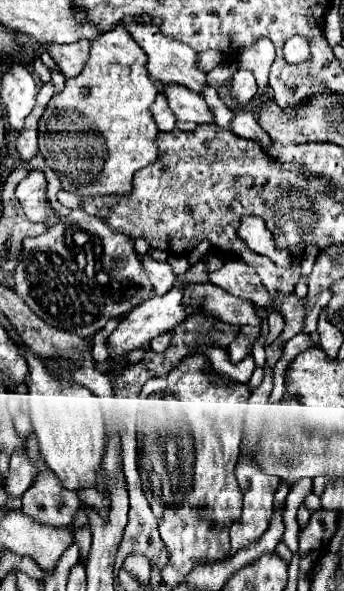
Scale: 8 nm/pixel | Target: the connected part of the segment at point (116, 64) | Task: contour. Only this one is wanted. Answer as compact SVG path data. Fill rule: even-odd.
M118 24L114 30L98 36L92 42L90 58L82 74L66 80L64 90L52 96L38 122L38 150L46 160L46 166L60 178L62 190L80 196L128 194L132 190L134 172L152 164L158 156L158 126L150 112L156 96L158 88L146 70L146 54L130 32Z

